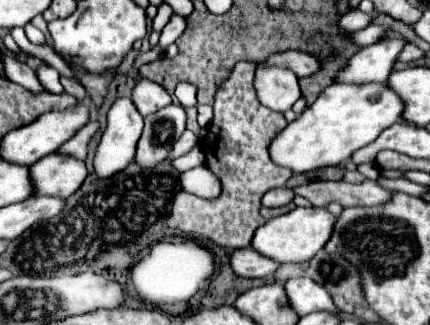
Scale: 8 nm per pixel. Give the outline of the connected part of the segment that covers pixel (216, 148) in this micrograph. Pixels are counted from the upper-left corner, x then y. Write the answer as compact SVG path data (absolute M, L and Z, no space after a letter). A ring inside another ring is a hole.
M238 62L230 78L218 88L214 100L214 118L208 124L208 134L200 142L206 156L208 170L220 180L222 192L218 198L200 198L194 194L176 194L172 210L166 218L168 228L188 236L212 242L222 248L246 248L258 226L264 224L260 216L262 196L272 188L282 188L292 172L272 164L268 156L268 144L272 136L284 128L286 118L282 112L274 112L260 104L254 90L254 62Z

